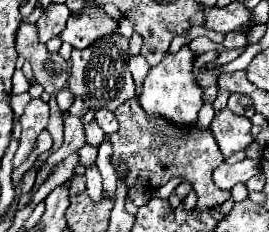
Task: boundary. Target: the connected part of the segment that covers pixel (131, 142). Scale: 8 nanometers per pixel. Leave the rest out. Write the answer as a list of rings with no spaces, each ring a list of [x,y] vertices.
[[[131,98],[125,104],[121,104],[115,110],[115,116],[119,122],[119,130],[107,138],[113,142],[113,150],[115,150],[113,166],[117,166],[119,162],[125,162],[129,166],[129,176],[127,176],[129,188],[137,182],[137,178],[141,178],[143,184],[149,188],[159,188],[171,178],[179,176],[185,182],[193,184],[193,190],[199,196],[195,206],[197,210],[209,210],[229,200],[231,194],[219,190],[211,180],[211,174],[223,162],[223,156],[209,130],[197,130],[195,126],[177,128],[175,124],[169,124],[163,118],[155,118],[155,116],[149,118],[141,108],[141,104],[137,102],[137,98]]]

